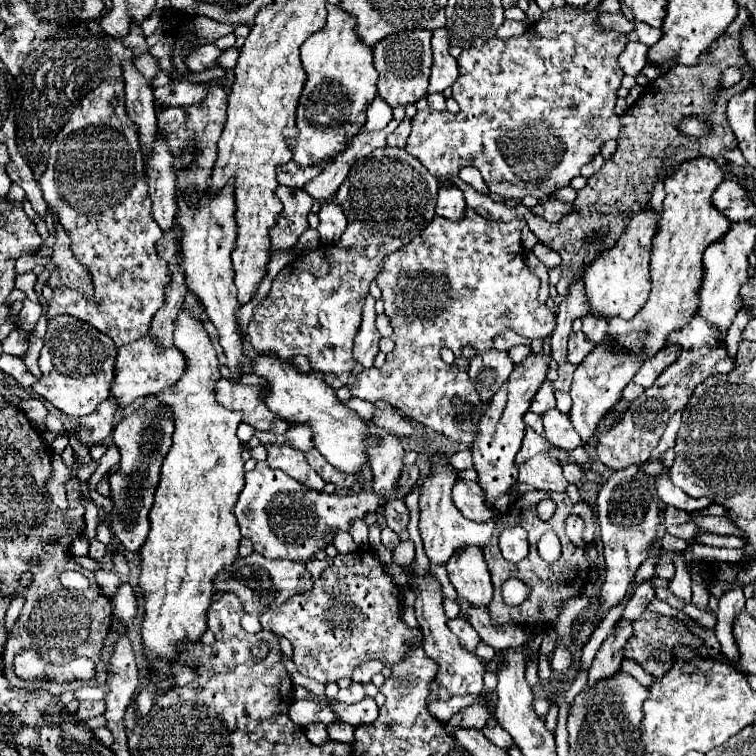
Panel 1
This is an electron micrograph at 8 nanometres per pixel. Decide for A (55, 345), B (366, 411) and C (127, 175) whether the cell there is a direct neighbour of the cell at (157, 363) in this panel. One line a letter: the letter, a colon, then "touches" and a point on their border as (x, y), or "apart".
A: touches (113, 373)
B: apart
C: touches (132, 341)

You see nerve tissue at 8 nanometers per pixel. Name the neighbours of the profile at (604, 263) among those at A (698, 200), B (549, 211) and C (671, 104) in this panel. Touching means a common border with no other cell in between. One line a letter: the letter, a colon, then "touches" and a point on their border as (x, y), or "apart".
A: touches (650, 277)
B: apart
C: touches (615, 239)

